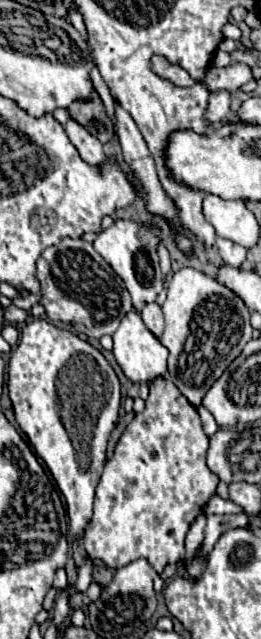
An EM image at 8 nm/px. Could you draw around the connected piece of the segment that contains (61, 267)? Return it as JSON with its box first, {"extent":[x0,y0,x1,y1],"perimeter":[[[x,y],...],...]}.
{"extent":[38,238,132,338],"perimeter":[[[66,238],[58,246],[46,248],[38,258],[38,280],[42,284],[42,300],[48,318],[52,322],[72,324],[78,332],[90,338],[114,334],[122,316],[132,310],[130,294],[122,278],[110,268],[110,264],[94,250],[92,244],[82,238]]]}

